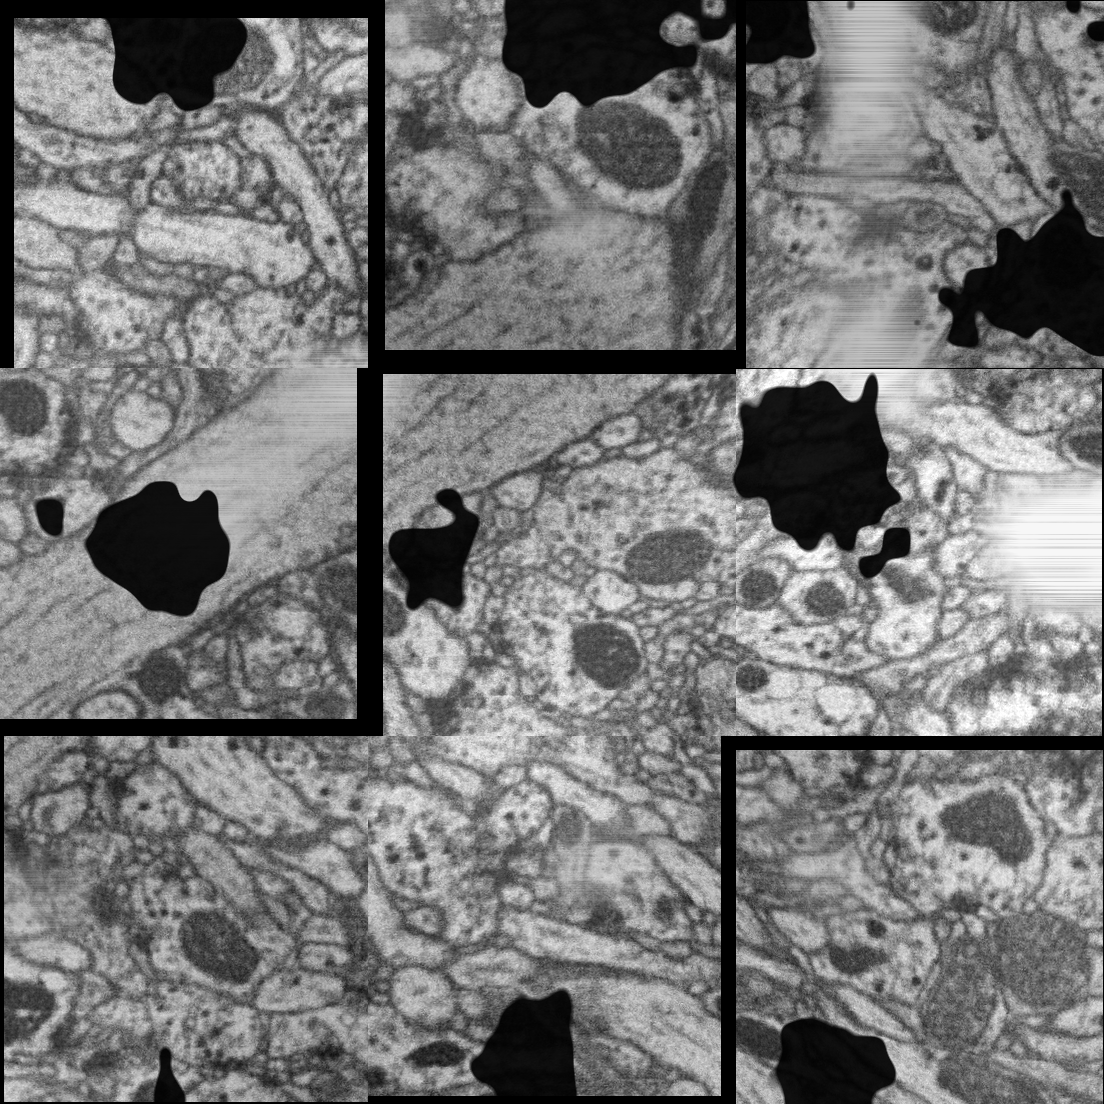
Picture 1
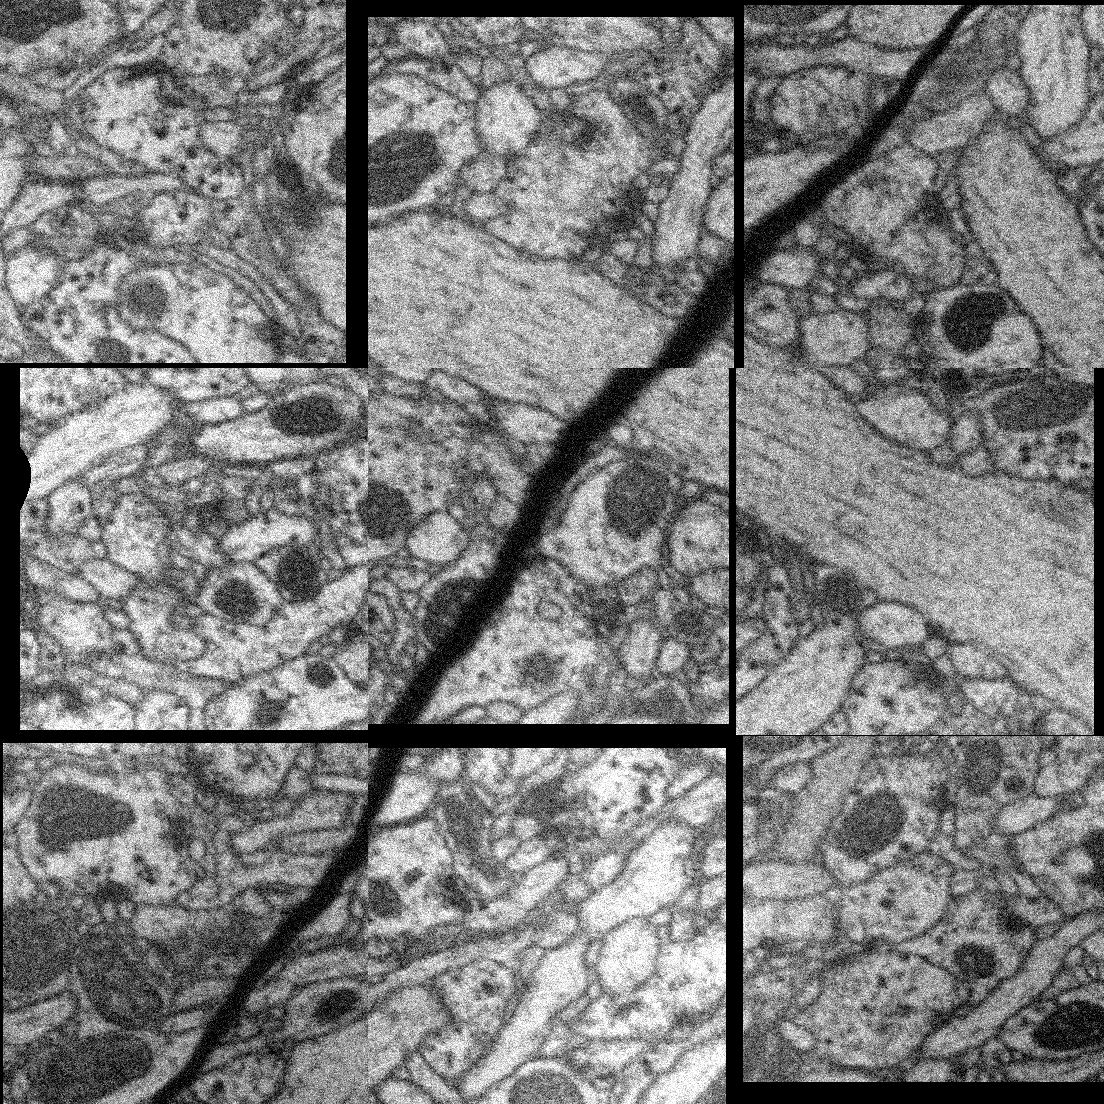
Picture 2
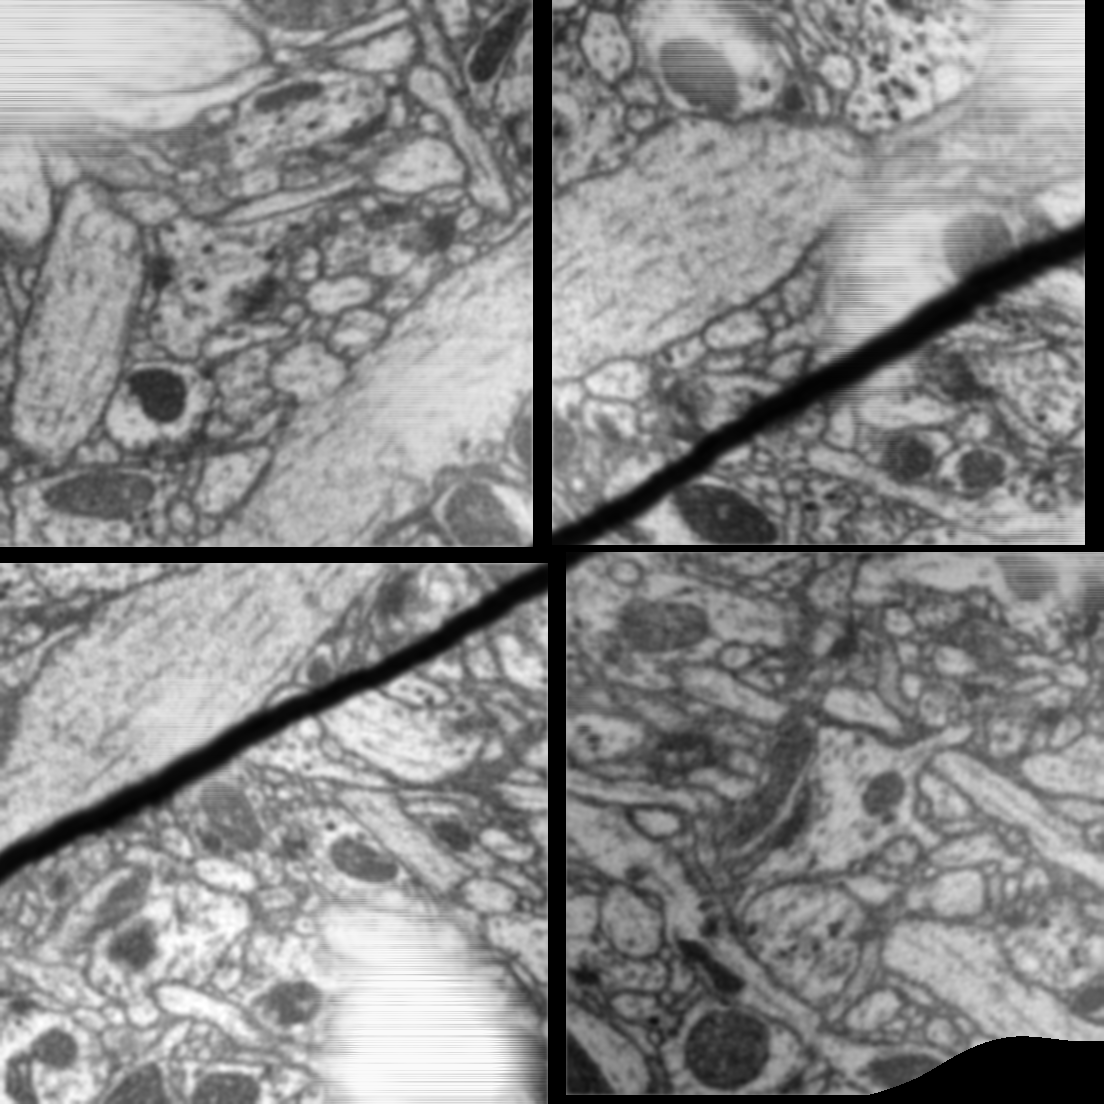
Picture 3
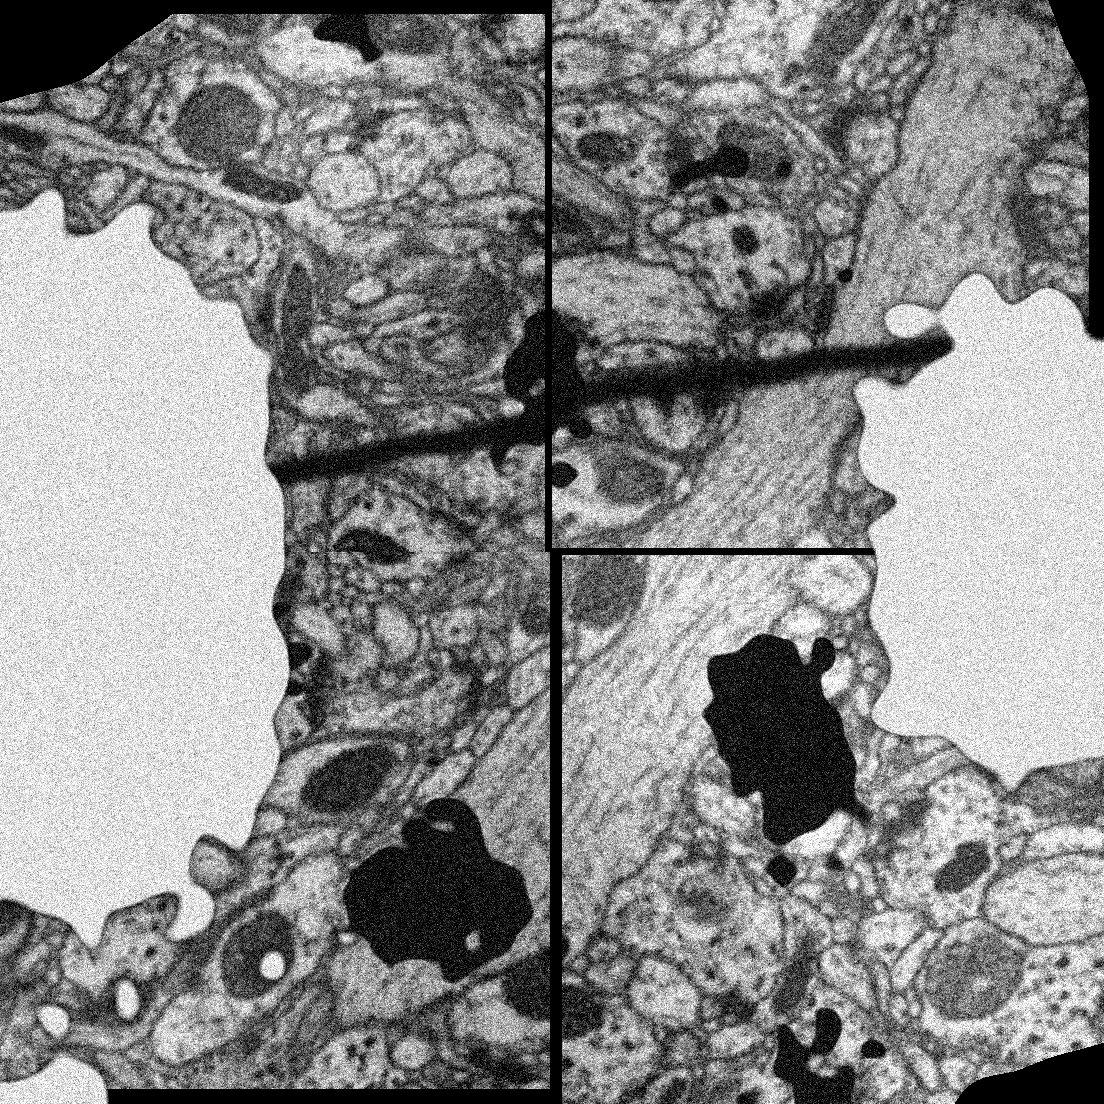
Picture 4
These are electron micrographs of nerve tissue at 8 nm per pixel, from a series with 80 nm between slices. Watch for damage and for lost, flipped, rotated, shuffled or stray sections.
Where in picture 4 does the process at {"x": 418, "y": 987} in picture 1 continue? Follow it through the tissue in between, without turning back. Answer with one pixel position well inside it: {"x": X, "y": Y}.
{"x": 341, "y": 181}

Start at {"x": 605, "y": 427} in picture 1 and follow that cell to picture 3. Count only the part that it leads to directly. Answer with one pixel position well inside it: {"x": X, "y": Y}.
{"x": 750, "y": 326}

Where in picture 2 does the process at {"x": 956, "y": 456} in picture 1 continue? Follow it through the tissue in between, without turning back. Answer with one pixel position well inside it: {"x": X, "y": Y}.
{"x": 70, "y": 503}

